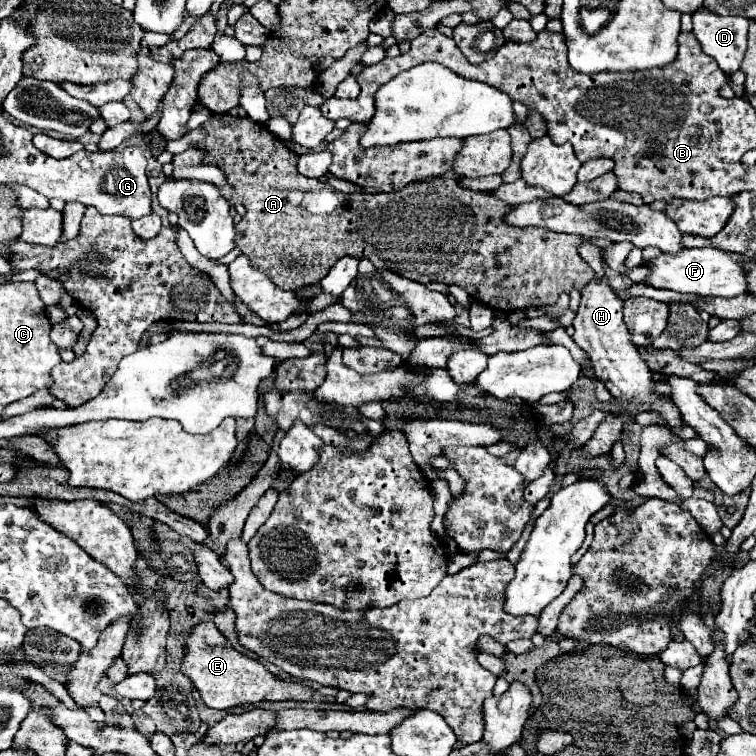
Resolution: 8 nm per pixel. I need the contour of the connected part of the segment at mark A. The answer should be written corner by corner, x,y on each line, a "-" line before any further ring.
214,115
210,121
206,121
202,127
206,127
208,131
208,137
198,145
200,149
206,151
206,157
204,157
204,163
210,163
210,165
218,165
226,179
228,179
228,187
220,189
222,195
230,201
230,205
244,205
246,207
246,215
242,217
242,221
236,225
236,247
250,259
252,267
266,273
272,283
276,283
280,289
286,289
286,291
296,291
298,287
304,287
304,285
314,285
318,283
320,279
326,277
326,273
332,269
332,265
344,257
344,255
352,255
352,257
368,257
376,267
384,267
384,269
392,269
394,273
406,277
406,279
412,279
412,281
418,281
422,285
428,285
428,283
448,283
448,285
458,285
462,287
472,299
496,309
496,311
502,311
502,313
512,313
512,311
518,311
518,309
528,309
528,307
548,307
548,305
554,305
558,301
558,295
562,291
570,291
572,287
578,287
582,289
592,277
594,277
594,271
592,267
580,257
578,249
580,245
584,245
588,239
586,237
580,237
580,235
564,235
564,233
554,233
554,231
546,231
546,229
518,229
518,227
510,227
504,223
504,215
506,211
510,209
510,205
498,201
496,197
490,197
486,193
480,193
480,191
472,191
472,189
464,189
460,187
454,179
432,179
432,181
424,181
424,183
412,183
412,185
406,185
404,189
400,191
392,191
392,193
376,193
376,195
370,195
370,193
340,193
336,191
328,181
320,181
320,179
308,179
304,175
298,173
296,169
296,161
298,161
298,155
294,151
290,151
274,133
270,133
266,129
266,125
262,123
256,123
252,121
250,117
244,117
244,119
236,119
236,117
228,117
228,115

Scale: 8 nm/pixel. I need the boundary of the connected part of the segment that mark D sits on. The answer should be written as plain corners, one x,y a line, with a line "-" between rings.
700,7
694,11
692,21
692,31
702,45
702,51
714,57
724,73
732,75
738,71
746,51
748,19
732,15
718,17
716,13

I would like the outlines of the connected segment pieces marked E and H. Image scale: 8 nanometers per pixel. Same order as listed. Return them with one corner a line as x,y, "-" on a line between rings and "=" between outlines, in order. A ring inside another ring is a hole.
212,621
196,625
190,633
182,673
192,679
194,687
202,695
202,701
212,709
230,709
258,701
312,701
314,693
314,689
304,683
274,677
260,661
236,651
=
594,277
584,289
582,289
582,301
574,319
574,335
572,339
590,355
596,377
608,387
608,391
622,401
634,401
640,405
648,405
650,413
656,413
662,417
660,427
668,429
672,433
686,427
686,421
682,419
678,407
672,403
668,395
658,393
656,381
652,377
652,371
648,363
642,359
640,349
632,345
632,333
628,333
628,327
624,325
624,313
622,313
622,299
616,297
614,289
610,287
608,277

